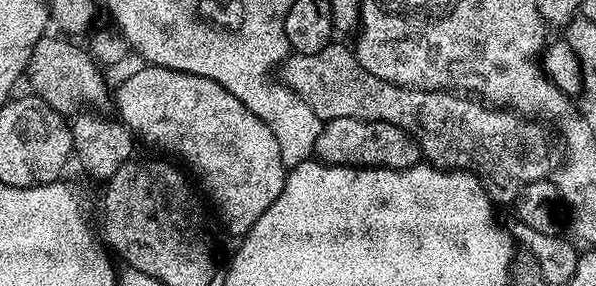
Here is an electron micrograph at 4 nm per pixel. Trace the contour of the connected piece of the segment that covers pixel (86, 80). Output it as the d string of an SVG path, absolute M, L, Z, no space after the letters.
M47 35L37 41L26 72L27 82L32 83L33 94L48 103L52 109L65 117L73 116L85 107L97 108L110 97L110 90L102 75L103 70L89 52L62 37Z

